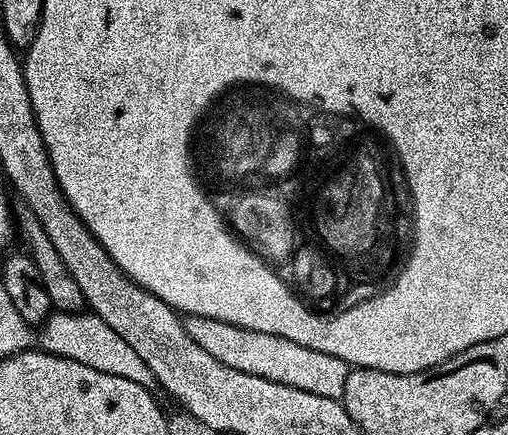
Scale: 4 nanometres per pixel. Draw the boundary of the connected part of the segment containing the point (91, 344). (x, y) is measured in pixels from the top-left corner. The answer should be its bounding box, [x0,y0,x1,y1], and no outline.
[39,312,157,389]

